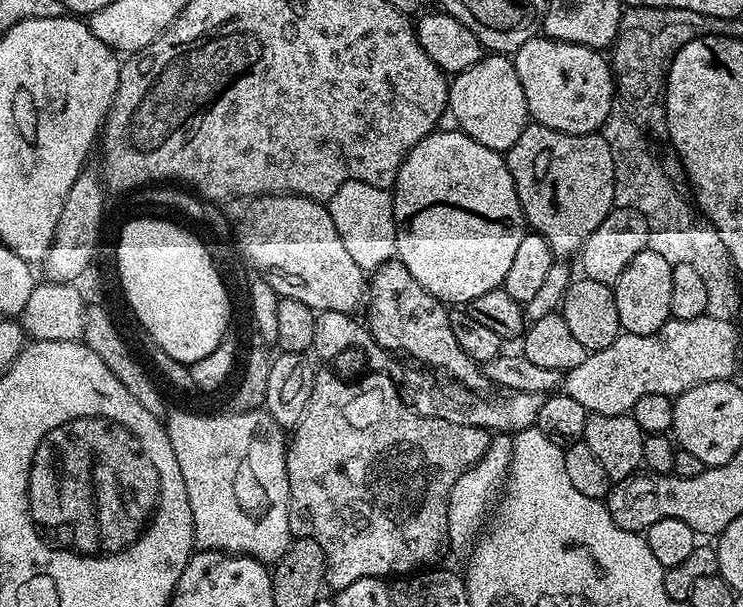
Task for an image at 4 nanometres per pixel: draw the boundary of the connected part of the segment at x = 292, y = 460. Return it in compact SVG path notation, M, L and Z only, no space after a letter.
M317 371L314 390L310 394L310 402L306 406L306 414L302 414L302 422L291 433L290 447L287 449L286 470L288 471L288 517L293 537L309 536L318 546L322 546L324 555L324 582L329 589L339 590L350 586L350 582L358 582L362 578L379 576L381 578L400 578L405 574L416 574L427 569L444 551L450 547L450 501L453 499L453 488L462 477L464 471L474 464L480 463L487 453L492 440L491 435L483 428L462 426L454 422L446 422L429 416L417 416L412 409L404 405L400 391L389 376L383 374L367 374L357 384L347 384L339 380L332 372Z

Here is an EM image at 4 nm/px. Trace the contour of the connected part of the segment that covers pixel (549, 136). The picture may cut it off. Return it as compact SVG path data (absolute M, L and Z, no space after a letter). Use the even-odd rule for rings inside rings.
M530 122L506 159L527 227L544 239L553 257L575 257L615 203L613 158L603 135L566 134Z

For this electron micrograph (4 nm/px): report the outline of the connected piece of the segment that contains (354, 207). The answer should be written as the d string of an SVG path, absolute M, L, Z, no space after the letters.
M347 180L327 201L326 207L334 226L338 226L338 238L342 238L346 251L365 273L371 274L386 261L396 256L396 223L389 189L370 186L366 182Z

